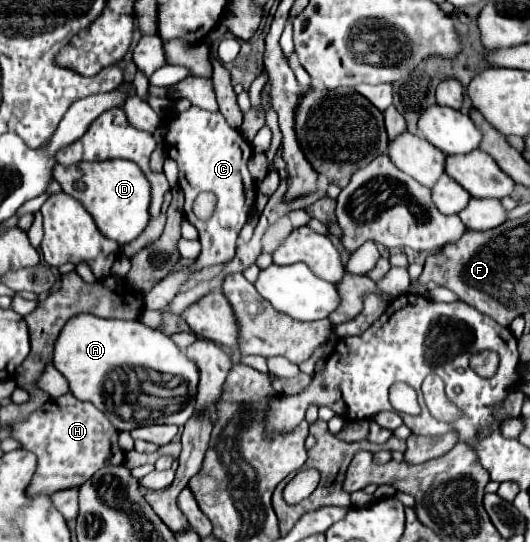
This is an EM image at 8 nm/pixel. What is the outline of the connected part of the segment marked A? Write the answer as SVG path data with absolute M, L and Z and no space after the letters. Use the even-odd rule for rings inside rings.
M80 314L76 318L70 318L60 332L60 338L54 346L54 366L56 370L68 380L70 392L80 398L82 402L92 402L102 414L108 414L108 420L118 430L132 430L140 424L176 424L184 426L186 420L194 412L196 402L196 388L198 388L198 368L194 362L190 362L178 346L160 330L154 330L150 326L144 326L140 320L106 320L92 314ZM138 370L138 388L132 388L132 374ZM144 370L154 370L158 376L158 382L152 378L140 376Z

